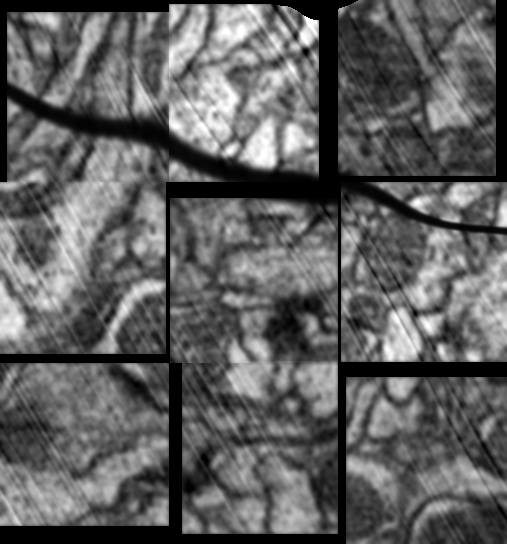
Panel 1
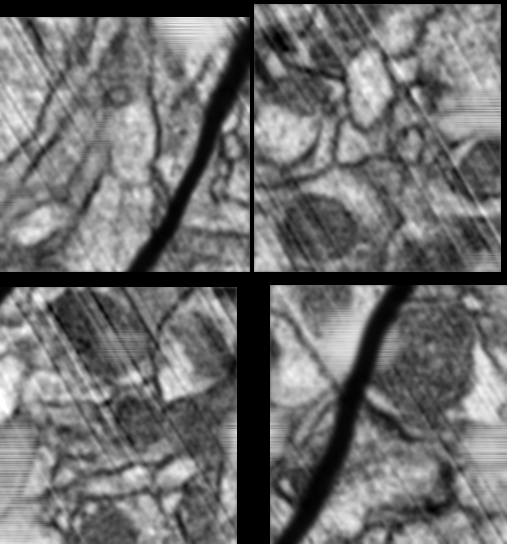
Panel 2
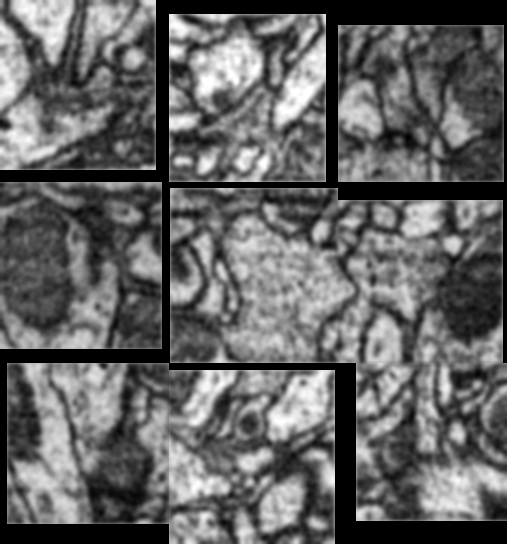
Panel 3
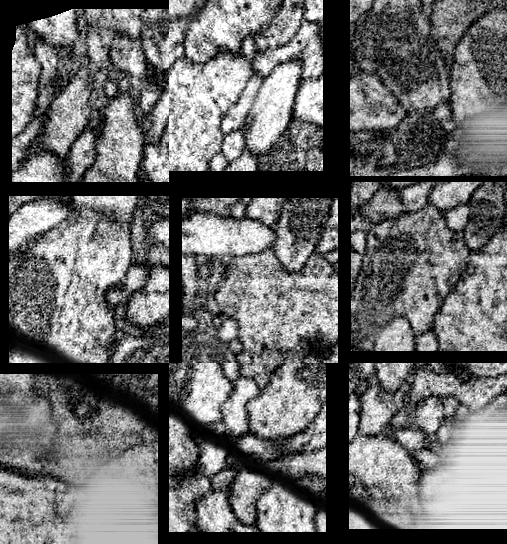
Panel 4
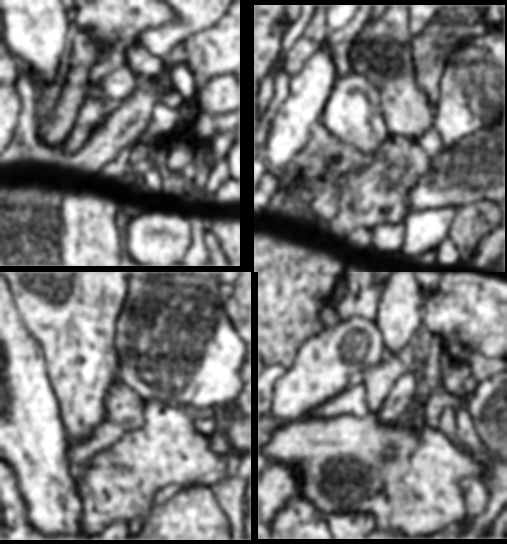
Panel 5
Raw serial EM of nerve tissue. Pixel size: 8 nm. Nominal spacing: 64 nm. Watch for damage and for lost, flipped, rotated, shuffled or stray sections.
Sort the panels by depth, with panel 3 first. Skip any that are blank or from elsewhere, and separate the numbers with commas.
3, 5, 4, 2, 1

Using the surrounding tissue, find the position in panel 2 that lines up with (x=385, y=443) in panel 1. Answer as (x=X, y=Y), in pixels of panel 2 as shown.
(x=355, y=168)

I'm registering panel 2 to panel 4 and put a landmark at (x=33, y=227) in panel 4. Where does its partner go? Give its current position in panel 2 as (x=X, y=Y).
(x=51, y=227)

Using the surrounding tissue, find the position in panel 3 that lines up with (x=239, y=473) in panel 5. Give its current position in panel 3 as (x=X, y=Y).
(x=237, y=496)

